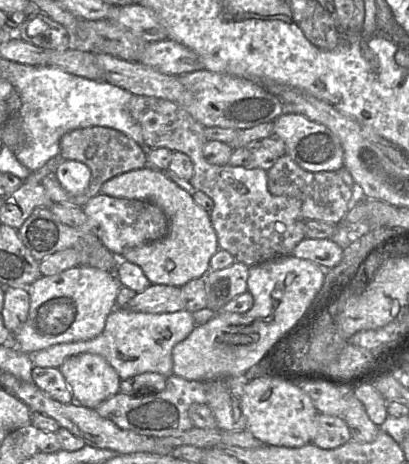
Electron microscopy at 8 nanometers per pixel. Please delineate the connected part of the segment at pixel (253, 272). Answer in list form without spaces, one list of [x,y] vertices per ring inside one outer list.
[[[293,255],[280,256],[248,266],[247,290],[253,296],[253,306],[244,313],[217,312],[208,322],[196,325],[192,332],[172,350],[172,374],[186,380],[209,381],[224,378],[243,378],[243,375],[288,336],[301,321],[305,312],[320,292],[325,270],[318,264]]]

